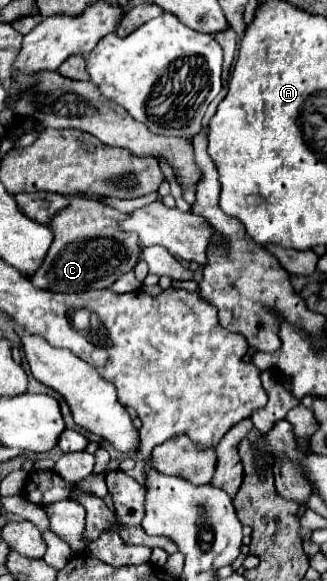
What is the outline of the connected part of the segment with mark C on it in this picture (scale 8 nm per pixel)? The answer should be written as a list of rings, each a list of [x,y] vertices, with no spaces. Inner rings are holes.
[[[74,198],[72,204],[52,220],[50,228],[56,238],[40,266],[40,272],[32,274],[30,280],[52,292],[84,292],[112,286],[122,274],[136,266],[142,254],[138,236],[118,228],[124,218],[128,218],[128,214],[122,214],[102,202]]]

